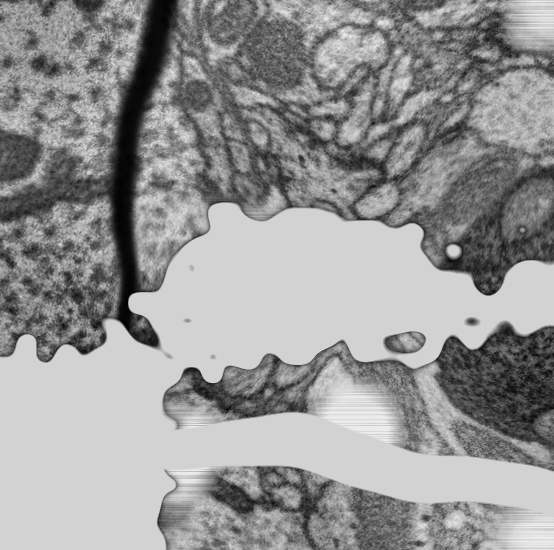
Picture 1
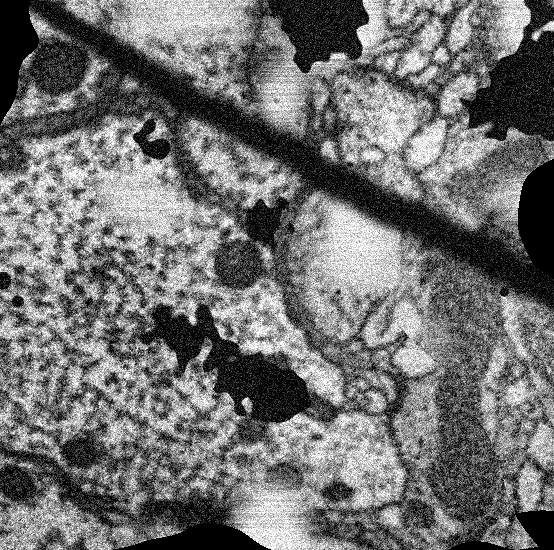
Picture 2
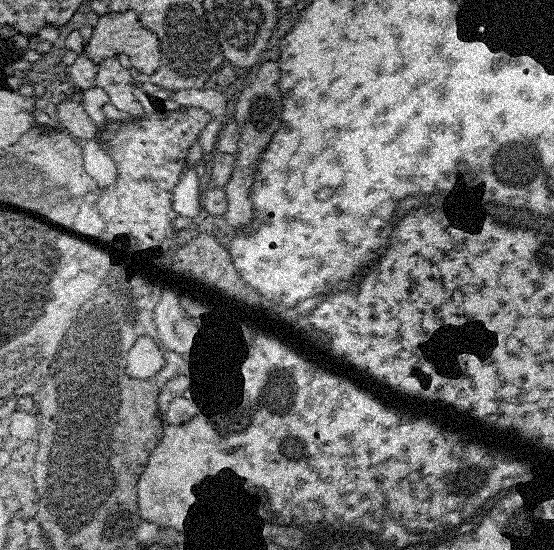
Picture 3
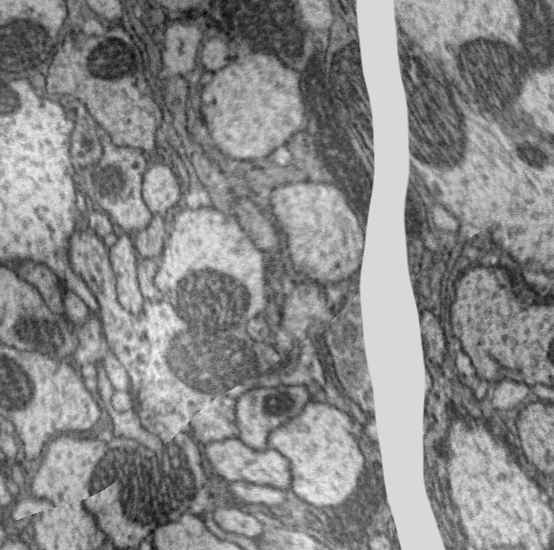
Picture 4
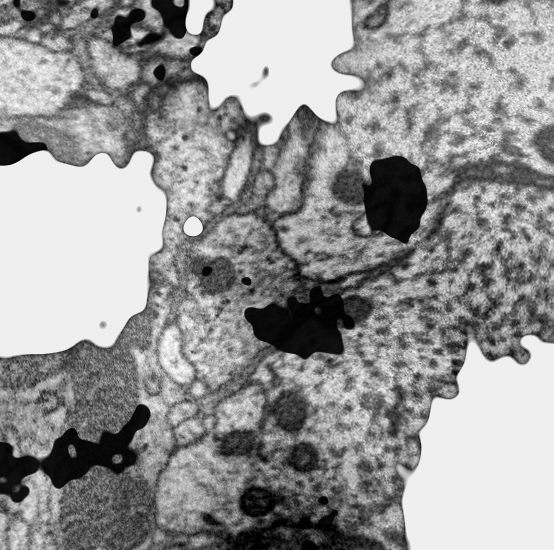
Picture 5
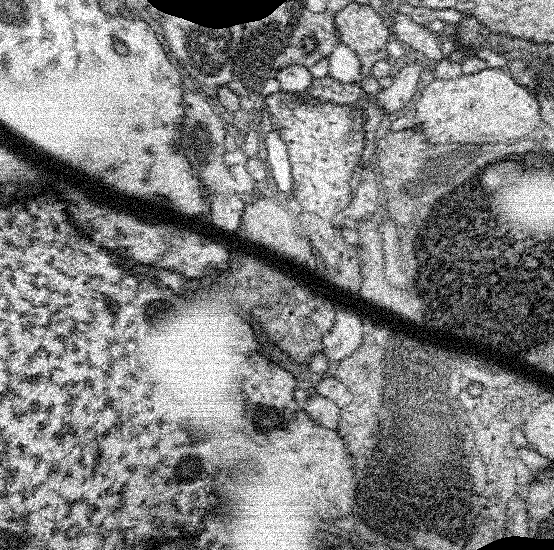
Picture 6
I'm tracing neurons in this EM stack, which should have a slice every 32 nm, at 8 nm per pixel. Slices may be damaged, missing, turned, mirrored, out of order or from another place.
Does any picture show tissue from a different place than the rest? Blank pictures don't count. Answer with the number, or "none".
4

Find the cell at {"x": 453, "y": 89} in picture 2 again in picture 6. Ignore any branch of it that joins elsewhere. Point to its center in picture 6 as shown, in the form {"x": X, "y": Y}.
{"x": 392, "y": 99}

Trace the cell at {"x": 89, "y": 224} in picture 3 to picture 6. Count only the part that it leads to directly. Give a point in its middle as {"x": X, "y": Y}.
{"x": 366, "y": 201}

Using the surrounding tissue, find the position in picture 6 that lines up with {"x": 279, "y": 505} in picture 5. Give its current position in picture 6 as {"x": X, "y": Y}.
{"x": 220, "y": 475}

